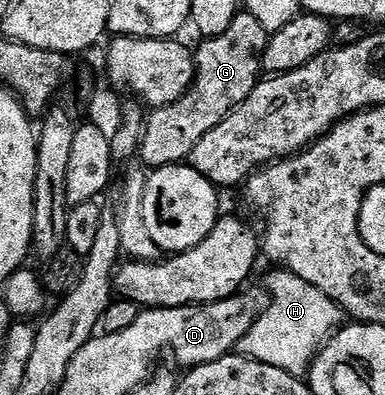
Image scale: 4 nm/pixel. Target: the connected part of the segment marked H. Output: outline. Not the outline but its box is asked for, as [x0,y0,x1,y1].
[237,270,347,377]

